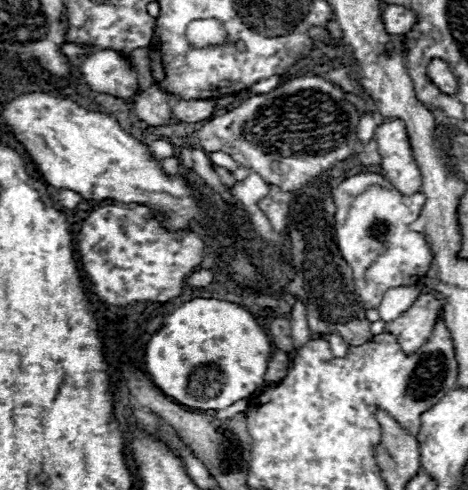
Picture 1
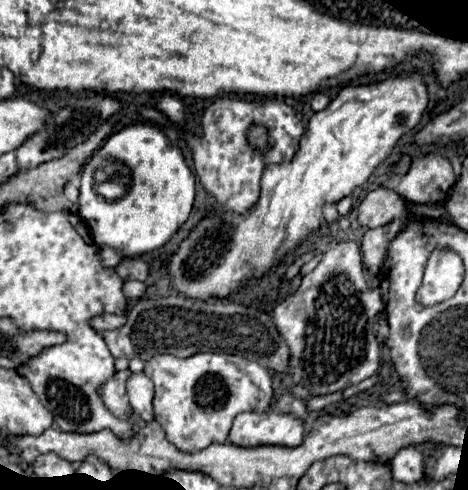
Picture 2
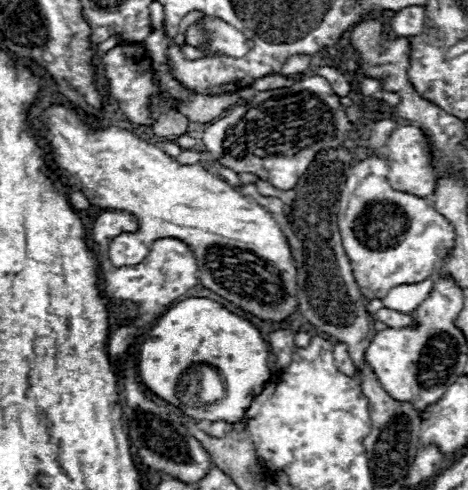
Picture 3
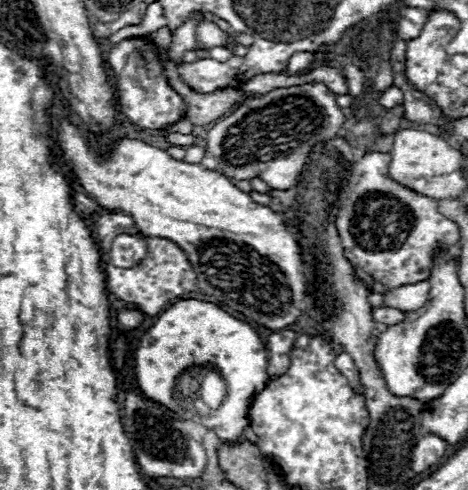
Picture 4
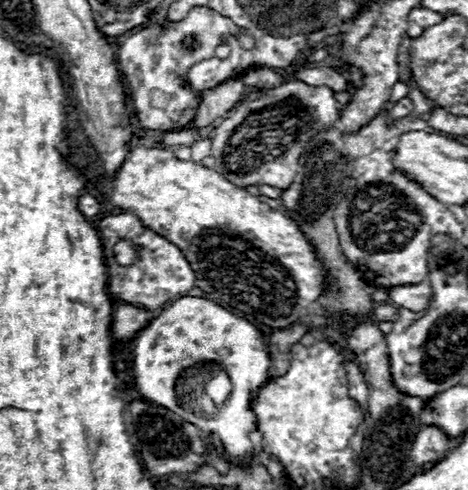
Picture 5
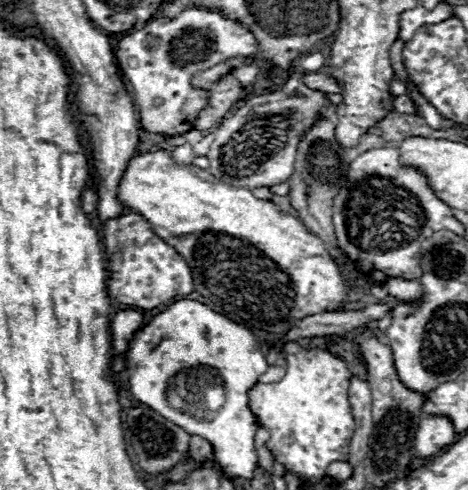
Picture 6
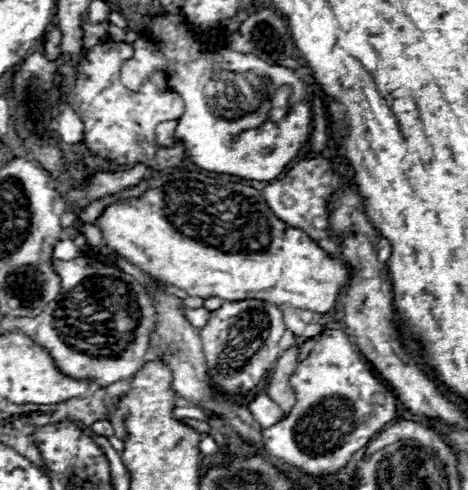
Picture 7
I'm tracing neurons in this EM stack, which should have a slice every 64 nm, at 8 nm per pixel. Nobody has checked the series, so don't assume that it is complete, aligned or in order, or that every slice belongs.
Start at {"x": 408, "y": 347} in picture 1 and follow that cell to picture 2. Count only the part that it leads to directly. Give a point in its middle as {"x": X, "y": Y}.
{"x": 113, "y": 392}

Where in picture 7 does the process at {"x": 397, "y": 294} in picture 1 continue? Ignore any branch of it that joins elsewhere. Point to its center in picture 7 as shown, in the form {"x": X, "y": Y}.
{"x": 64, "y": 249}

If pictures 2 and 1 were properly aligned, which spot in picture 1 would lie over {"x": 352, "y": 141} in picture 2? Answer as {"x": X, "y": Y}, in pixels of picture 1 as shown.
{"x": 103, "y": 157}

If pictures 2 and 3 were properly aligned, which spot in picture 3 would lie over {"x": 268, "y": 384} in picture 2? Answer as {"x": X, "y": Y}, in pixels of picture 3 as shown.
{"x": 357, "y": 173}

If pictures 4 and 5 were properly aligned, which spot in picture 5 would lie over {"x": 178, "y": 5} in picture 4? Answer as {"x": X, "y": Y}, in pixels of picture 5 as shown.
{"x": 182, "y": 3}

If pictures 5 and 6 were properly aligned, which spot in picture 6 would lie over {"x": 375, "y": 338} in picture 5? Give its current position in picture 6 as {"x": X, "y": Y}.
{"x": 372, "y": 338}

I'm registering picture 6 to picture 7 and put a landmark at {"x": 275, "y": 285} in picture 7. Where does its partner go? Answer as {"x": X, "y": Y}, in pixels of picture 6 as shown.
{"x": 205, "y": 196}

